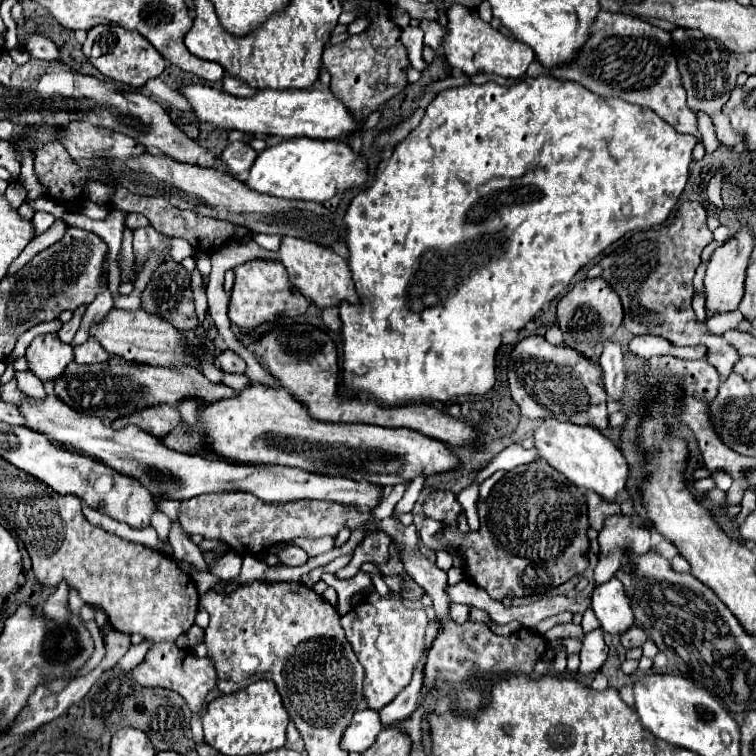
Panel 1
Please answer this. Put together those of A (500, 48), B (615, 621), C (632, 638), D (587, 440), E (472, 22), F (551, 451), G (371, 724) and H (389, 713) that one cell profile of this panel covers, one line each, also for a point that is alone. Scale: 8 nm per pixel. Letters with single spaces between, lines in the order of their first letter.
A E
B
C
D F
G
H

